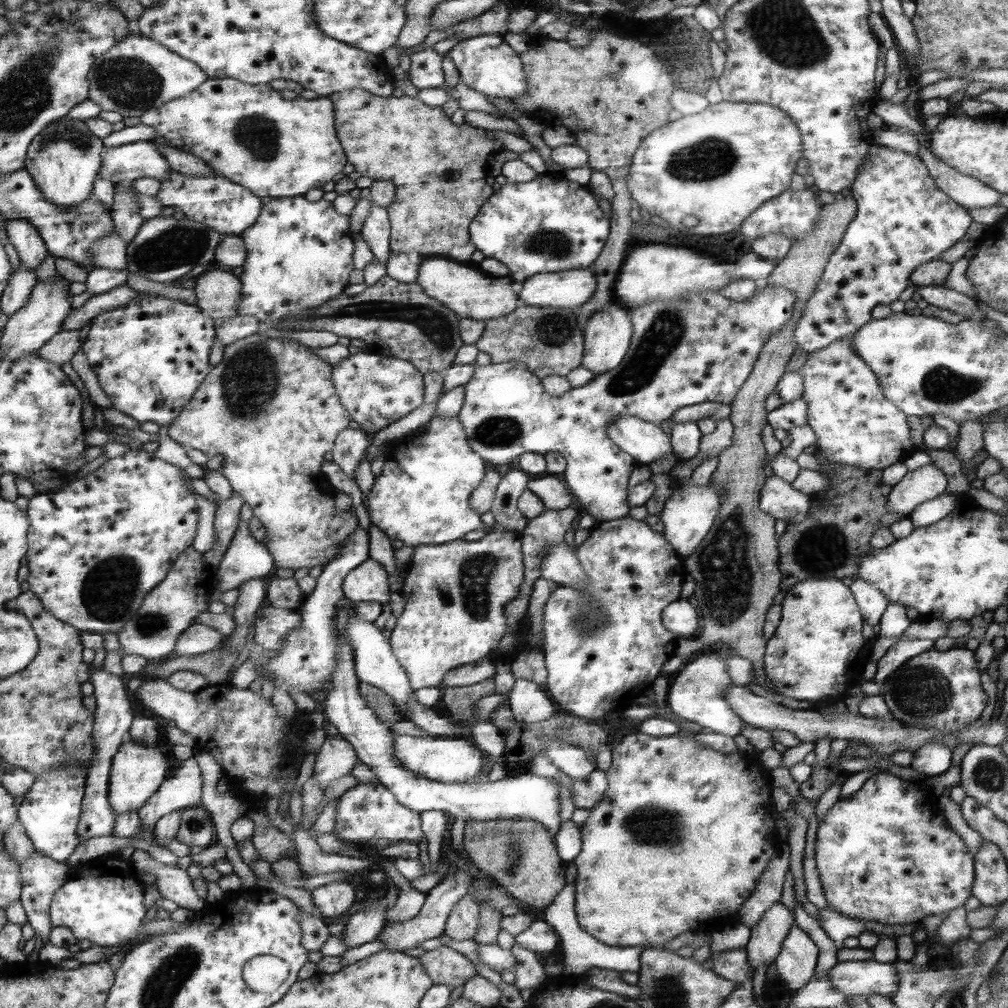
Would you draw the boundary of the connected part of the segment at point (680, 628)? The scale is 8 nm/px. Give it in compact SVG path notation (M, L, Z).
M686 599L670 602L662 610L662 625L676 637L686 637L697 628L698 612Z

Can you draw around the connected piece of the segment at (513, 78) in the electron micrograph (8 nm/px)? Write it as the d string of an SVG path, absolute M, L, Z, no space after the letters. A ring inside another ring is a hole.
M484 34L459 41L446 56L454 63L458 74L467 88L484 94L487 98L517 98L525 91L525 78L520 56L501 37Z

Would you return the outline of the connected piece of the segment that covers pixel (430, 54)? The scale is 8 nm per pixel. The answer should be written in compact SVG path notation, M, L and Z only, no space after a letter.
M431 47L410 54L409 81L417 90L440 88L445 78L442 71L442 56Z

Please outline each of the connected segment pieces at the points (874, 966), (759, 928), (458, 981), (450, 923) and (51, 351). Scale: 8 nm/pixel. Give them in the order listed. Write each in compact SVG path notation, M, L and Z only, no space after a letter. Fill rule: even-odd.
M874 959L839 962L828 970L828 981L846 997L875 993L890 1000L896 989L896 972L892 963Z
M778 901L750 928L750 937L744 949L753 971L759 964L770 965L774 962L783 939L794 923L792 914Z
M445 945L424 951L417 959L433 980L433 984L443 983L452 989L462 985L476 973L471 961Z
M464 895L453 905L442 934L451 940L472 939L477 932L477 924L477 902L471 896Z
M80 330L59 332L43 349L38 351L40 357L60 367L63 364L69 364L71 358L84 345L79 336Z

